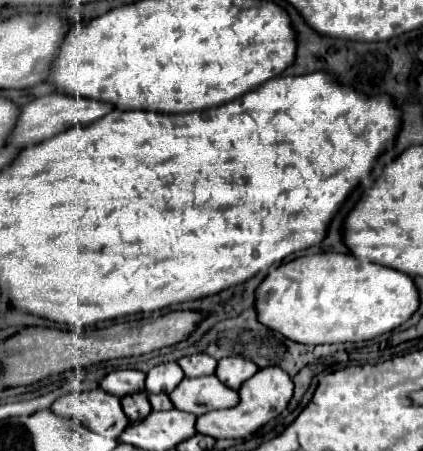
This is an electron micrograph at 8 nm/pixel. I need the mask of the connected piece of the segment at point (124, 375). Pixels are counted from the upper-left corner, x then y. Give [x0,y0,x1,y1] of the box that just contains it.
[101,370,145,398]

